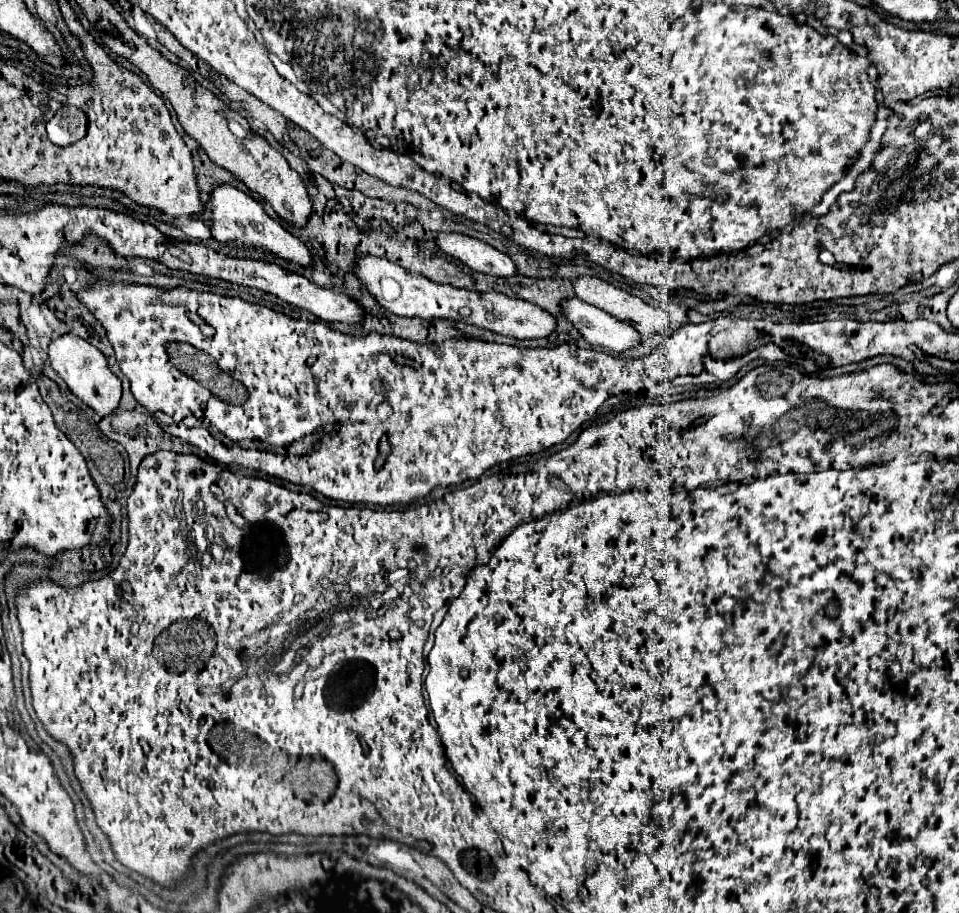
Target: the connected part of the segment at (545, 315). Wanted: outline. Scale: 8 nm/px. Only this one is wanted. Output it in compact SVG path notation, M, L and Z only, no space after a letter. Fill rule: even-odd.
M360 256L356 260L354 274L360 278L364 286L368 286L368 292L380 302L380 306L384 306L396 316L422 318L422 320L456 320L456 322L474 324L478 328L484 328L502 336L512 336L518 340L546 338L556 330L556 318L550 312L538 308L536 304L510 298L502 292L480 294L464 288L436 284L420 274L406 272L404 268L400 268L398 264L392 264L386 258Z

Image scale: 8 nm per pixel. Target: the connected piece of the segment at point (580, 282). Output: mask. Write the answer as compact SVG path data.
M582 276L578 280L574 280L574 290L576 290L576 296L596 308L602 308L604 312L612 314L612 316L618 316L618 320L626 320L630 322L634 328L638 328L638 332L648 338L652 334L658 334L660 330L666 330L670 326L670 316L668 312L664 312L662 308L654 308L654 306L648 306L642 298L626 292L626 290L620 290L600 278L594 278L594 276Z

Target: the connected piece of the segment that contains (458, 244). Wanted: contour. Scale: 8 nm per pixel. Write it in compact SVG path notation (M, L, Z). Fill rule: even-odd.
M440 232L438 234L438 248L442 248L446 254L458 258L464 262L468 268L482 272L482 274L494 274L494 276L514 276L516 274L516 264L512 258L504 252L498 252L490 244L462 236L462 234L448 234Z

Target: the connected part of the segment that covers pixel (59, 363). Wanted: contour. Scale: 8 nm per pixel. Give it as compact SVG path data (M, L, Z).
M64 334L56 340L50 342L48 346L48 356L50 356L50 364L52 368L58 372L58 376L68 384L68 388L82 400L86 402L90 408L94 408L100 416L112 414L118 404L120 404L120 396L122 396L122 384L120 380L110 372L108 362L104 358L104 354L92 346L90 342L74 336L74 334Z

